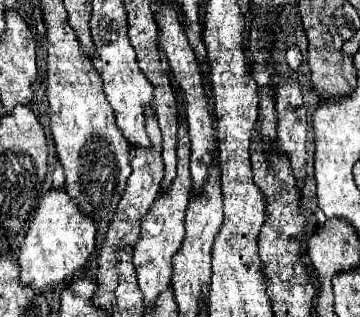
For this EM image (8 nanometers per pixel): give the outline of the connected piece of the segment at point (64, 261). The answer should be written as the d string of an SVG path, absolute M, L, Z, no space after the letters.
M49 189L39 203L35 219L21 245L19 267L21 285L29 285L39 293L47 293L81 271L95 253L95 225L85 217L77 203L67 197L65 189Z

